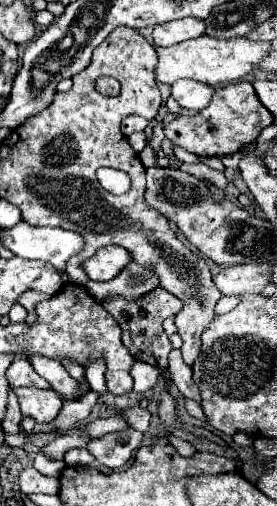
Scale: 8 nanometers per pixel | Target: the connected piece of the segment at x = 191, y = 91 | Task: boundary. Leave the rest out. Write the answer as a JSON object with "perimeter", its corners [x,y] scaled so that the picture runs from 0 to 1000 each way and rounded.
{"perimeter":[[[646,158],[617,170],[617,190],[646,202],[646,209],[690,217],[740,213],[762,202],[769,186],[776,186],[776,170],[711,158]]]}

